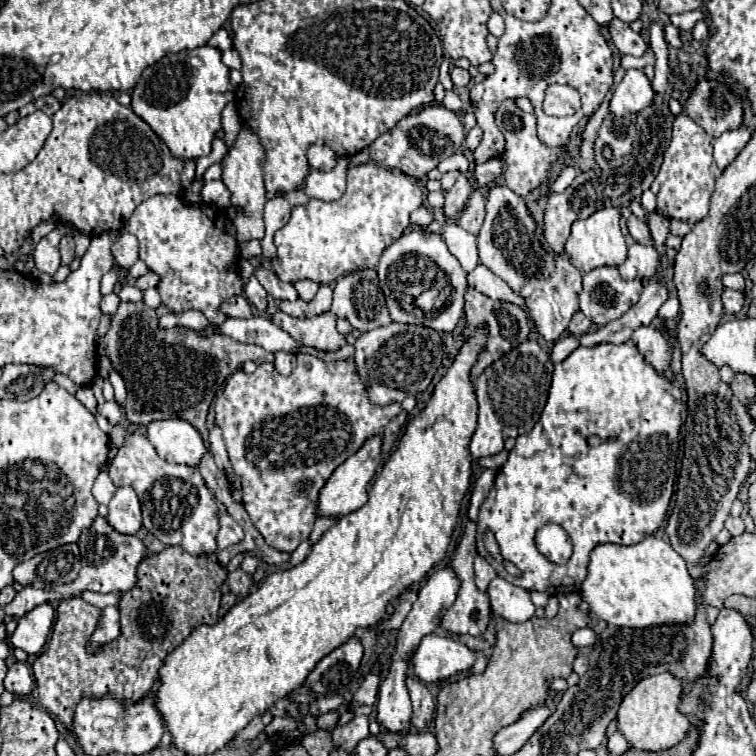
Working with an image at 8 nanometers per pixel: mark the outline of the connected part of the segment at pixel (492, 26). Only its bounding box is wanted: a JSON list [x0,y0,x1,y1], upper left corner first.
[488,12,504,38]

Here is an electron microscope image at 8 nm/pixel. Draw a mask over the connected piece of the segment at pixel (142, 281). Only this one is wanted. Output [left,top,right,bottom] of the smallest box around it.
[126,270,160,290]

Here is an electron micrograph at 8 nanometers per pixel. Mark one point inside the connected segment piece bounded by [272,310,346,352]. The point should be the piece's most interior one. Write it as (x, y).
(320, 332)

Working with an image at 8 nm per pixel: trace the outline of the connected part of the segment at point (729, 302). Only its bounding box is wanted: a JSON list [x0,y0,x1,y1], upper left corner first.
[722,288,744,316]

